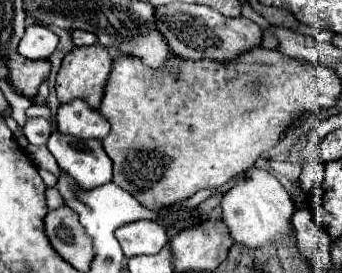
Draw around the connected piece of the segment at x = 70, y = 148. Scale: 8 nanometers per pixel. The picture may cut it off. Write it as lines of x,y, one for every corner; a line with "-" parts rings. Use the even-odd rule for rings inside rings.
52,133
48,149
56,157
60,169
70,173
84,189
94,189
112,181
112,161
102,149
100,139
76,139

